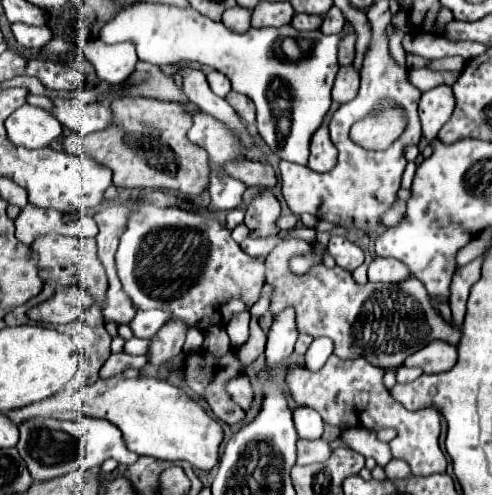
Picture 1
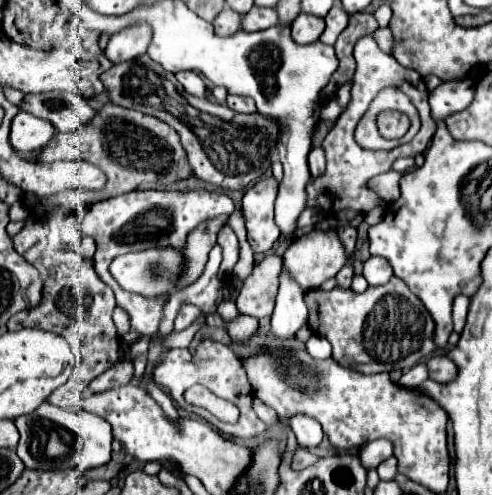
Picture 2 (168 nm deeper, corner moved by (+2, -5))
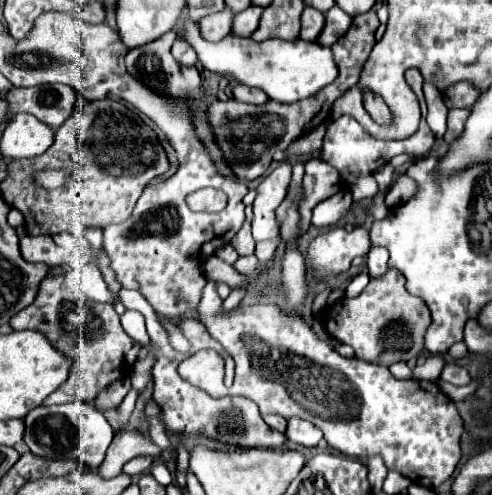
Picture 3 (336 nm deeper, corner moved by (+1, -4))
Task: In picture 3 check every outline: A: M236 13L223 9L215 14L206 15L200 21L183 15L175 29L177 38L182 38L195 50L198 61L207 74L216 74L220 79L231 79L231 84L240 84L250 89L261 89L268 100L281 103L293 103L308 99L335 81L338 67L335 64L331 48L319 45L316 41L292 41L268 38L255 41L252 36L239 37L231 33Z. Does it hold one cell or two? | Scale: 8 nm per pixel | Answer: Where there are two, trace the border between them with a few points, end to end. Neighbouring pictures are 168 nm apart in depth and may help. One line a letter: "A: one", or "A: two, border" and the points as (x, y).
A: two, border (198, 22), (199, 31), (209, 40), (216, 41), (230, 33)

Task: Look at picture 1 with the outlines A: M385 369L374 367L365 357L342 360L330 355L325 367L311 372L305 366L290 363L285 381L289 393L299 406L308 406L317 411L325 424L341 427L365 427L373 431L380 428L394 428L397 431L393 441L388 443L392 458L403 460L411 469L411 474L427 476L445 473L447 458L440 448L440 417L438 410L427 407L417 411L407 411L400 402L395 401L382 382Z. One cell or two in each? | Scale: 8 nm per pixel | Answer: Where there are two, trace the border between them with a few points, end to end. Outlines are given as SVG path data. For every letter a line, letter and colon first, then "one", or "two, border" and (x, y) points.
A: one

